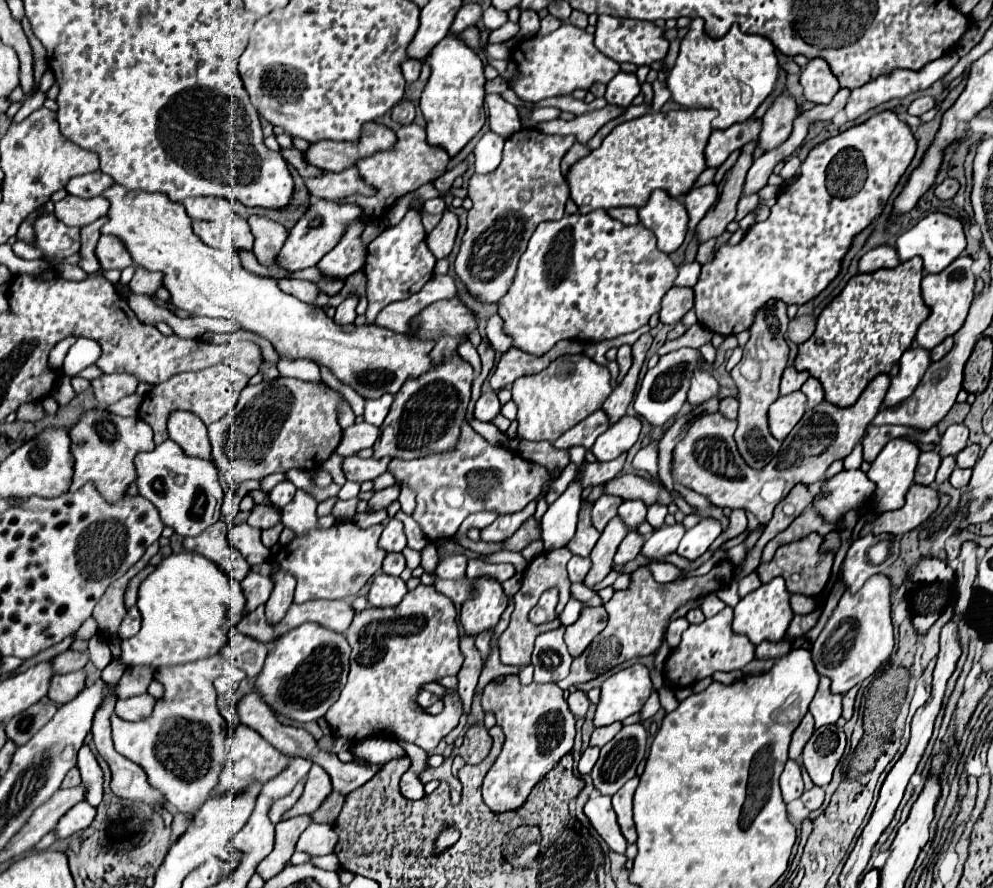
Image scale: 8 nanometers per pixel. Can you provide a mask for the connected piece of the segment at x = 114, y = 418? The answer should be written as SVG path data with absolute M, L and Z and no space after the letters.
M97 407L85 411L79 417L79 421L69 429L69 437L71 437L71 455L75 459L71 491L77 491L87 481L93 481L99 493L111 503L115 503L127 491L127 485L135 481L137 477L133 465L135 455L139 451L151 451L155 447L153 431L147 423L141 423L141 419L137 417L121 417L107 409Z

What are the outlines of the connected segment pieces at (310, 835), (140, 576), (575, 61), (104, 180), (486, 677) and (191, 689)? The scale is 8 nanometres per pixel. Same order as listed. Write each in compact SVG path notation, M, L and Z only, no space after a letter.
M311 823L300 835L295 850L307 852L310 857L333 853L337 843L337 833L329 824Z
M148 565L144 568L144 570L139 572L136 576L134 576L130 580L127 586L127 589L125 591L125 605L127 608L136 605L137 598L138 598L139 585L155 569L156 569L156 566Z
M563 23L551 35L535 35L517 43L511 57L521 71L521 77L513 83L513 91L523 101L571 95L575 89L589 89L593 83L609 83L619 73L619 63L597 51L593 35L571 23Z
M95 171L95 173L89 173L89 175L81 175L81 177L75 177L67 183L67 191L73 193L73 195L79 195L79 197L97 197L101 195L105 189L109 189L113 185L113 179L109 179L109 175L105 175L103 171Z
M495 644L489 659L487 659L487 661L483 664L483 669L475 689L475 695L496 677L500 675L518 674L521 669L522 667L519 666L513 667L502 664L499 658L498 644Z
M221 655L175 667L161 667L155 671L155 679L163 683L165 693L157 699L149 719L131 723L115 713L111 715L115 749L133 763L145 767L149 783L181 813L195 813L201 803L209 799L213 787L217 787L221 767L225 767L225 747L229 747L231 727L217 709L217 693L213 689L213 679L217 679L221 671Z

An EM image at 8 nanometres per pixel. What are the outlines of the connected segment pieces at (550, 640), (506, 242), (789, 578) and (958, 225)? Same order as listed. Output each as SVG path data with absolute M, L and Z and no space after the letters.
M566 627L547 631L537 637L535 651L533 651L533 667L535 667L535 683L557 683L565 679L571 671L573 657L567 651L564 634Z
M523 127L521 131L505 139L503 159L497 171L491 171L489 175L477 175L477 173L471 175L469 197L473 199L473 207L469 211L467 231L461 241L461 251L455 259L455 273L467 285L467 289L475 293L481 301L491 303L491 301L499 301L505 295L505 291L509 289L509 283L513 283L513 275L517 273L519 257L525 253L527 241L537 229L537 225L541 221L563 217L565 201L569 199L569 183L567 179L563 179L563 173L559 171L559 163L563 155L573 147L575 141L577 139L573 139L573 135L569 137L545 135L535 127Z
M811 533L809 537L805 537L801 541L795 541L795 543L789 543L785 547L779 547L775 557L769 563L761 563L757 567L757 573L759 573L761 581L769 583L777 575L781 575L787 581L789 593L801 593L801 595L813 595L813 597L819 595L825 589L825 585L827 585L827 581L831 577L831 567L833 567L833 555L819 551L821 541L823 539L817 533Z
M939 211L925 215L915 227L911 227L903 235L899 235L899 239L895 243L899 259L907 261L907 259L919 255L923 259L925 273L941 273L951 261L955 261L965 251L965 245L967 245L967 241L965 241L963 223L957 217L951 217L951 215L939 213Z

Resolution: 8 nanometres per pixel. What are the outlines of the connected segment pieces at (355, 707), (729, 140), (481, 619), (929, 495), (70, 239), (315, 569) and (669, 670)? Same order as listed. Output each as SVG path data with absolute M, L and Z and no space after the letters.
M419 585L417 589L409 591L397 607L367 607L359 611L353 619L353 625L345 633L351 645L349 679L341 691L341 697L331 705L331 709L325 715L333 735L345 737L349 741L361 741L369 735L391 735L399 741L413 743L431 753L439 745L439 741L455 729L461 713L457 713L457 717L429 715L417 703L417 697L425 683L439 681L447 675L457 675L465 661L459 649L459 627L455 619L457 611L453 607L453 601L447 595L439 593L433 585Z
M749 117L745 123L735 123L727 129L715 129L705 149L707 165L719 167L735 149L741 149L749 141L757 141L761 131L761 119Z
M471 579L471 585L475 585L473 599L467 599L461 607L461 625L465 633L477 635L497 625L509 597L503 593L497 579Z
M911 485L905 497L905 505L895 511L885 511L873 521L873 533L903 535L925 523L939 507L939 493L933 485Z
M43 213L33 221L35 237L31 243L27 241L15 241L13 251L23 259L67 259L81 249L81 229L79 227L67 227L63 225L53 213Z
M299 489L293 501L283 507L283 525L295 531L295 539L273 557L271 575L277 571L287 571L297 579L295 603L305 603L311 599L355 597L359 589L381 571L381 561L387 555L377 545L383 531L381 523L361 529L353 521L339 519L329 529L321 529L317 517L317 499Z
M725 607L715 617L705 619L701 625L691 625L683 633L681 643L669 653L665 661L665 677L673 683L675 689L695 685L699 679L709 677L715 671L743 669L747 663L755 659L755 645L749 643L749 639L745 639L743 635L737 635L731 623L733 623L733 609Z

